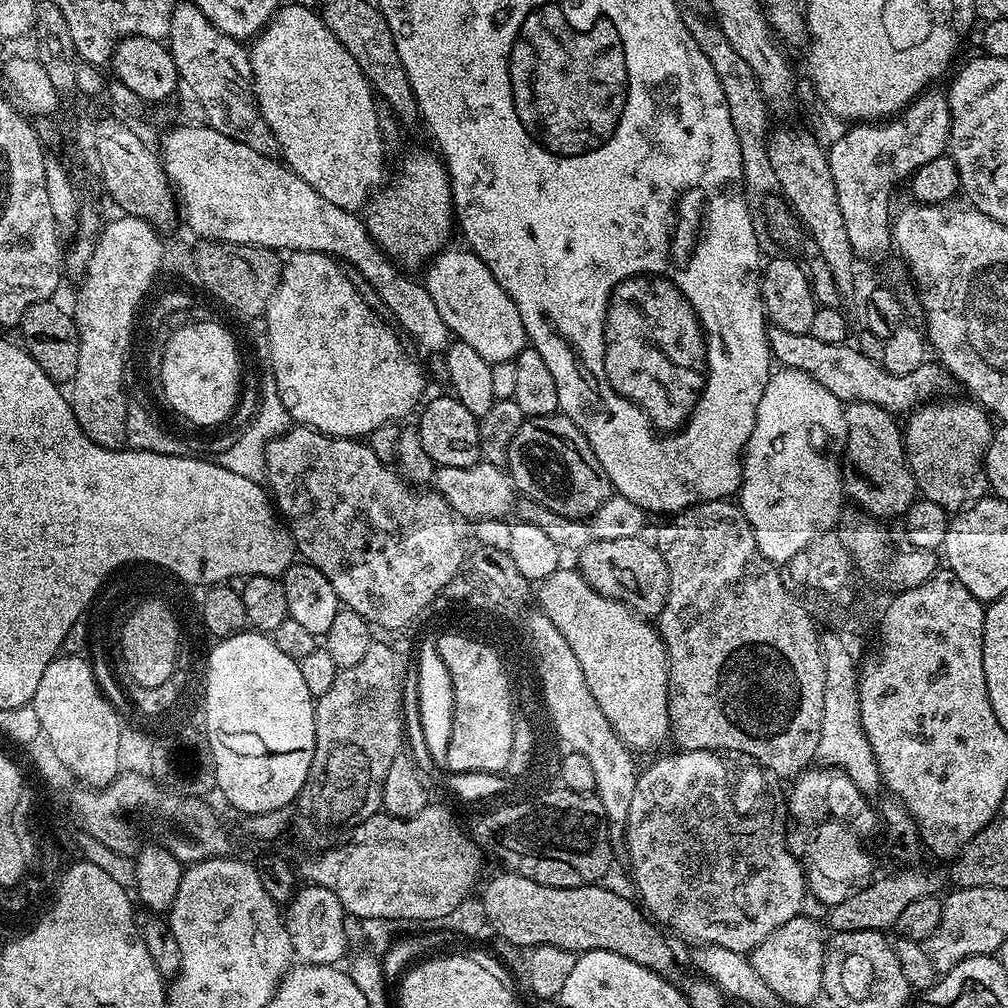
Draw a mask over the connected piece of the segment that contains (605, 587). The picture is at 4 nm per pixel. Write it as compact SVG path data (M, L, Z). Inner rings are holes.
M643 535L634 538L610 538L609 540L593 540L590 546L586 546L578 553L578 570L606 598L614 598L618 602L627 604L628 607L635 610L639 616L645 618L659 617L660 611L666 606L666 598L670 590L670 578L666 570L666 562L662 554L656 548L651 539L644 540Z

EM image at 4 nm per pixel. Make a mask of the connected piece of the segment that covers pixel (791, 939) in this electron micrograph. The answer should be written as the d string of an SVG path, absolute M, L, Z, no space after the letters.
M801 914L790 918L790 922L782 922L782 926L778 926L778 930L774 930L774 934L770 934L770 938L766 938L757 948L752 949L750 959L754 970L758 970L759 977L770 986L779 999L793 1006L799 1006L799 1004L812 1004L816 1000L816 995L818 997L821 995L826 947L826 935L824 936L823 931L825 932L825 929L822 927L821 921L811 920L808 916Z

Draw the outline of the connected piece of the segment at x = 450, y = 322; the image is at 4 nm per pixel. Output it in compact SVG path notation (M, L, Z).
M445 250L439 253L427 265L428 273L422 276L424 289L430 298L434 298L434 306L438 306L442 322L446 322L449 333L455 339L478 350L478 354L482 354L490 365L515 361L529 343L522 326L522 314L518 314L518 306L514 306L510 294L502 290L498 278L494 278L486 262L470 250L463 251Z

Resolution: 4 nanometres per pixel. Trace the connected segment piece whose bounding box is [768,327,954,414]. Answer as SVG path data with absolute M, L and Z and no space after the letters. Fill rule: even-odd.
M769 327L768 348L780 368L793 368L810 374L814 382L826 386L826 390L845 405L876 404L893 414L908 414L937 398L947 397L947 392L954 388L952 376L939 363L926 362L910 370L910 374L895 376L885 372L877 361L866 358L866 354L859 352L851 343L818 342L818 338L811 334L790 334L790 330Z

